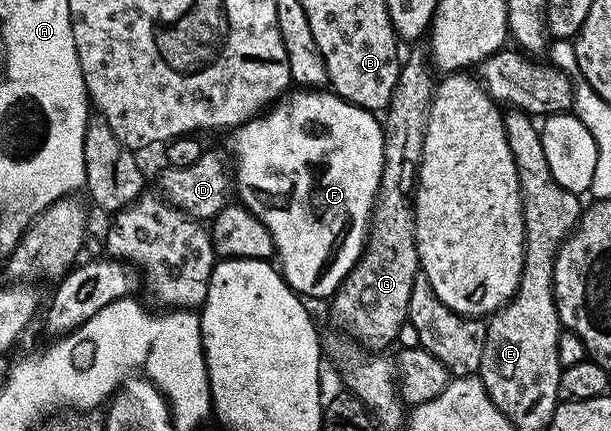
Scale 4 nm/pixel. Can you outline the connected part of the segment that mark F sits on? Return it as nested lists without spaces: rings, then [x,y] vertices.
[[[293,89],[260,117],[241,124],[232,135],[237,158],[235,195],[241,198],[240,206],[267,225],[275,241],[276,262],[289,287],[306,300],[328,300],[365,249],[385,160],[382,120],[328,90]]]

